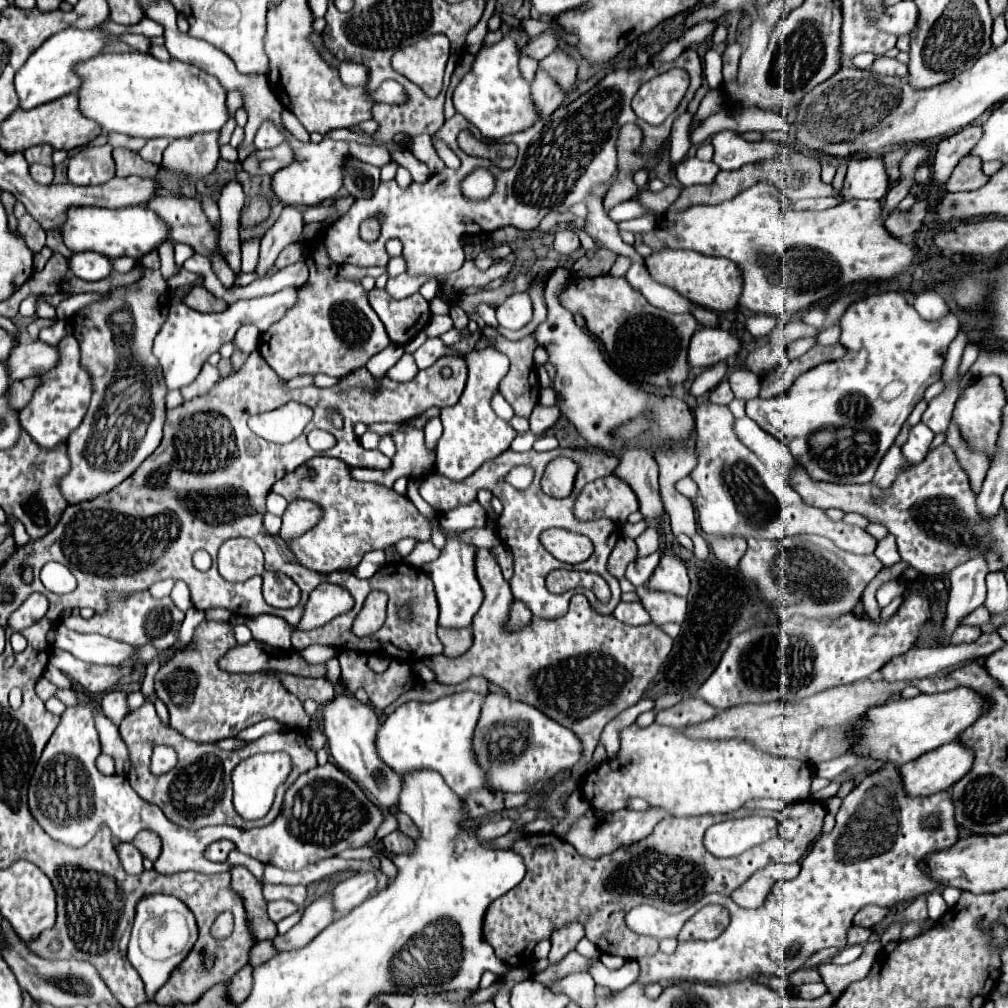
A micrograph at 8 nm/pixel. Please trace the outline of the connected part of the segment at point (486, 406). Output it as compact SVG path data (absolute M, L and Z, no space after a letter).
M491 347L473 349L471 353L467 353L467 367L469 379L459 403L443 409L439 415L443 423L443 437L437 445L435 469L449 481L465 481L467 477L471 477L485 461L495 459L497 455L507 451L517 435L509 421L501 419L491 407L491 399L499 389L499 381L507 375L509 369L507 357Z

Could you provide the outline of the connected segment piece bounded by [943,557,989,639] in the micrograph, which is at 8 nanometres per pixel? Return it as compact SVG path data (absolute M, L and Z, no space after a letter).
M971 557L971 561L955 567L949 573L949 603L945 617L945 639L959 627L959 621L977 609L985 601L985 577L987 577L987 559Z

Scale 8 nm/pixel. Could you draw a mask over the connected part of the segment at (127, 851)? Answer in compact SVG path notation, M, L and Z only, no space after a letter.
M119 843L117 853L119 853L119 861L123 863L123 869L129 875L143 873L143 855L139 853L139 849L135 849L133 843Z

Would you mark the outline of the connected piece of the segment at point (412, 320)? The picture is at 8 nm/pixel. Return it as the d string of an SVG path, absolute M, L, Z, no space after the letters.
M373 289L369 291L369 303L383 321L389 339L397 345L405 345L417 337L431 319L429 303L421 293L413 293L405 299L393 299L385 289Z

